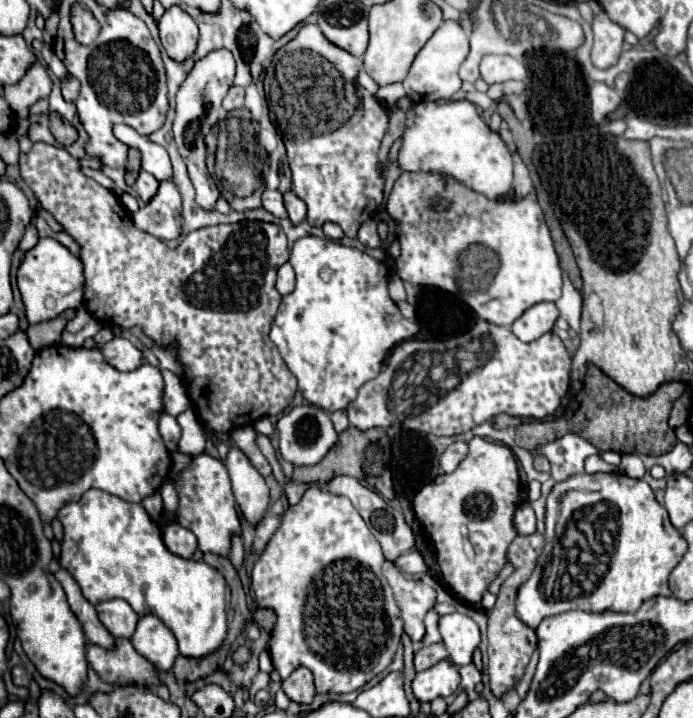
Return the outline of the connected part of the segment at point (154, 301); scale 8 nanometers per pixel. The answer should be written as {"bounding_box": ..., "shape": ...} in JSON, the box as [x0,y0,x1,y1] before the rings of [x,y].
{"bounding_box":[19,142,297,434],"shape":[[[37,142],[29,154],[21,154],[19,166],[25,184],[37,194],[43,210],[81,246],[79,260],[83,262],[85,274],[85,308],[103,324],[117,322],[121,328],[141,326],[159,344],[169,344],[175,338],[181,344],[179,360],[187,366],[185,382],[189,398],[197,406],[201,422],[213,434],[251,426],[259,418],[279,414],[291,404],[297,378],[269,340],[271,322],[281,304],[275,276],[279,266],[289,260],[287,236],[279,224],[243,220],[237,224],[205,226],[185,236],[175,250],[169,250],[159,238],[135,228],[117,196],[93,178],[83,176],[79,162],[65,148]]]}

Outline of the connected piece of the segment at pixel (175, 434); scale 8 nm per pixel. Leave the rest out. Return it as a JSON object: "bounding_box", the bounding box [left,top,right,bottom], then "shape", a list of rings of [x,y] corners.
{"bounding_box":[159,414,181,452],"shape":[[[163,414],[161,420],[159,420],[159,434],[165,442],[165,448],[169,452],[175,452],[177,450],[177,444],[179,444],[179,438],[181,438],[181,428],[177,424],[177,420],[169,414]]]}

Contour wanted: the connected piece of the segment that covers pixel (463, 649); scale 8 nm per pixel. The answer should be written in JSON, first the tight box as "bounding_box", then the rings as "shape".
{"bounding_box":[439,612,481,666],"shape":[[[459,612],[445,614],[439,620],[439,632],[443,636],[443,644],[447,646],[451,660],[457,666],[471,664],[473,650],[481,642],[477,622],[465,614],[459,614]]]}

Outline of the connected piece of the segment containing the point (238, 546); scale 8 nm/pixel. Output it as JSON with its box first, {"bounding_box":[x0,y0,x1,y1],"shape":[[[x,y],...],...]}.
{"bounding_box":[229,538,243,570],"shape":[[[233,538],[233,546],[231,546],[229,560],[231,560],[231,564],[233,564],[235,570],[241,568],[241,564],[243,564],[243,542],[239,538]]]}

